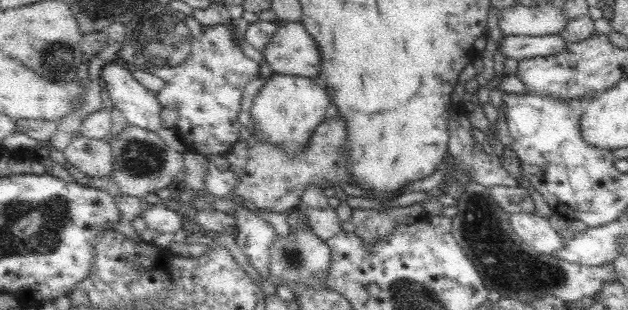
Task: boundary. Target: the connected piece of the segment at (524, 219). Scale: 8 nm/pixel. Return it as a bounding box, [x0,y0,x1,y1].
[510,214,567,256]

